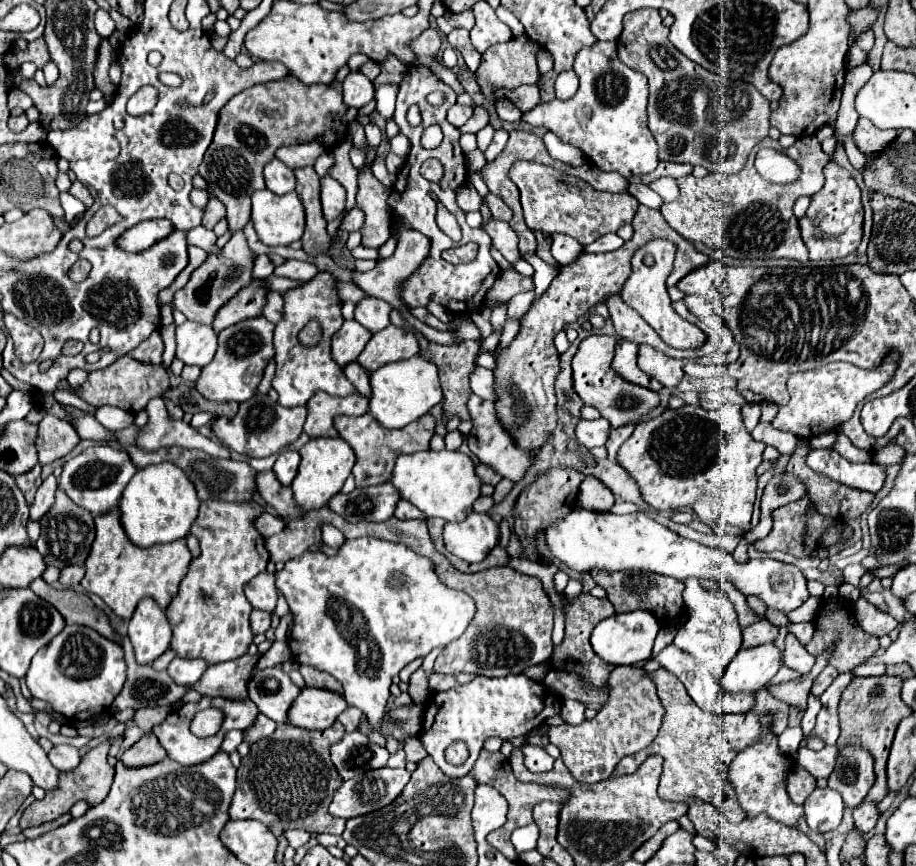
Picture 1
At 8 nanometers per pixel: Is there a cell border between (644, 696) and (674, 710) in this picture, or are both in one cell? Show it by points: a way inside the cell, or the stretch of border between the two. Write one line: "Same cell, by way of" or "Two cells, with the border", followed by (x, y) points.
Two cells, with the border (615, 771), (615, 768), (623, 758), (647, 748), (656, 738), (661, 727), (664, 708), (657, 696), (655, 683), (648, 674)

